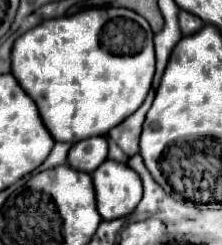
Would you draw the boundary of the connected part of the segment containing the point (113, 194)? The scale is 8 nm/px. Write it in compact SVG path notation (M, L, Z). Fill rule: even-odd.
M105 160L93 172L93 184L97 192L97 210L103 220L131 214L143 194L139 174L127 164L115 160Z

